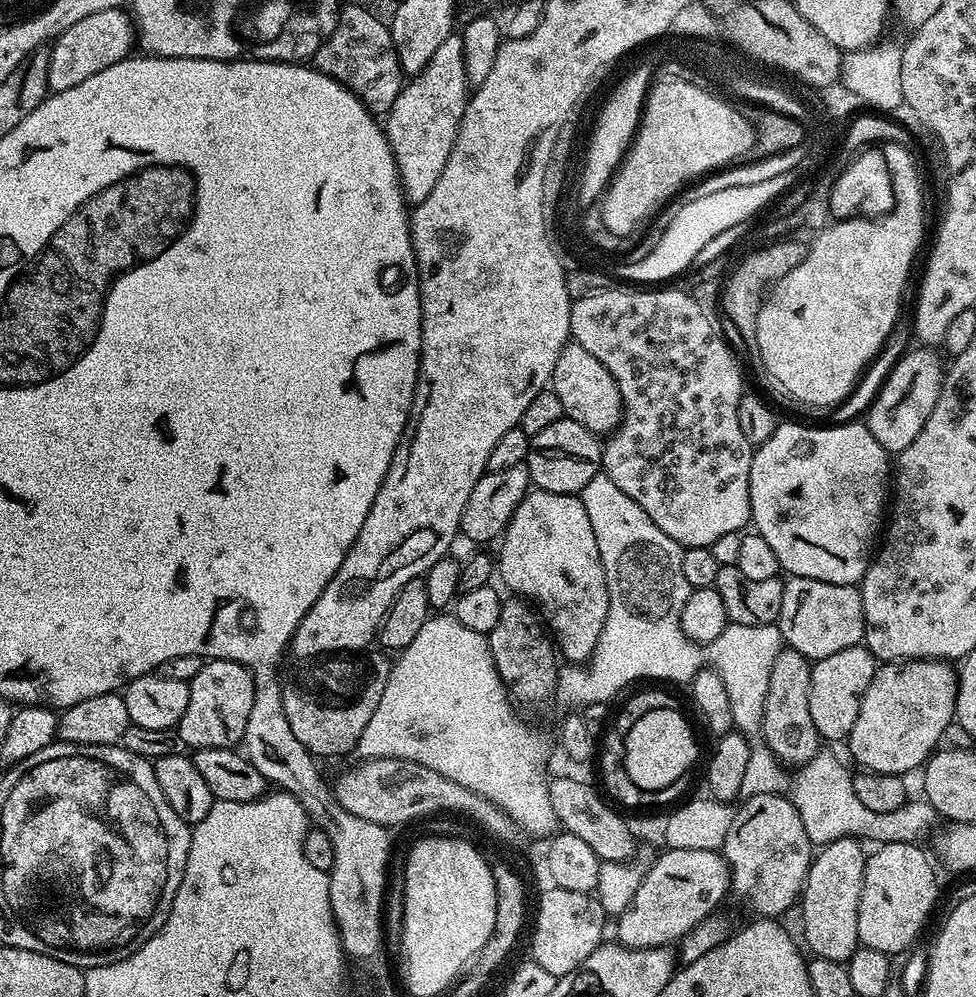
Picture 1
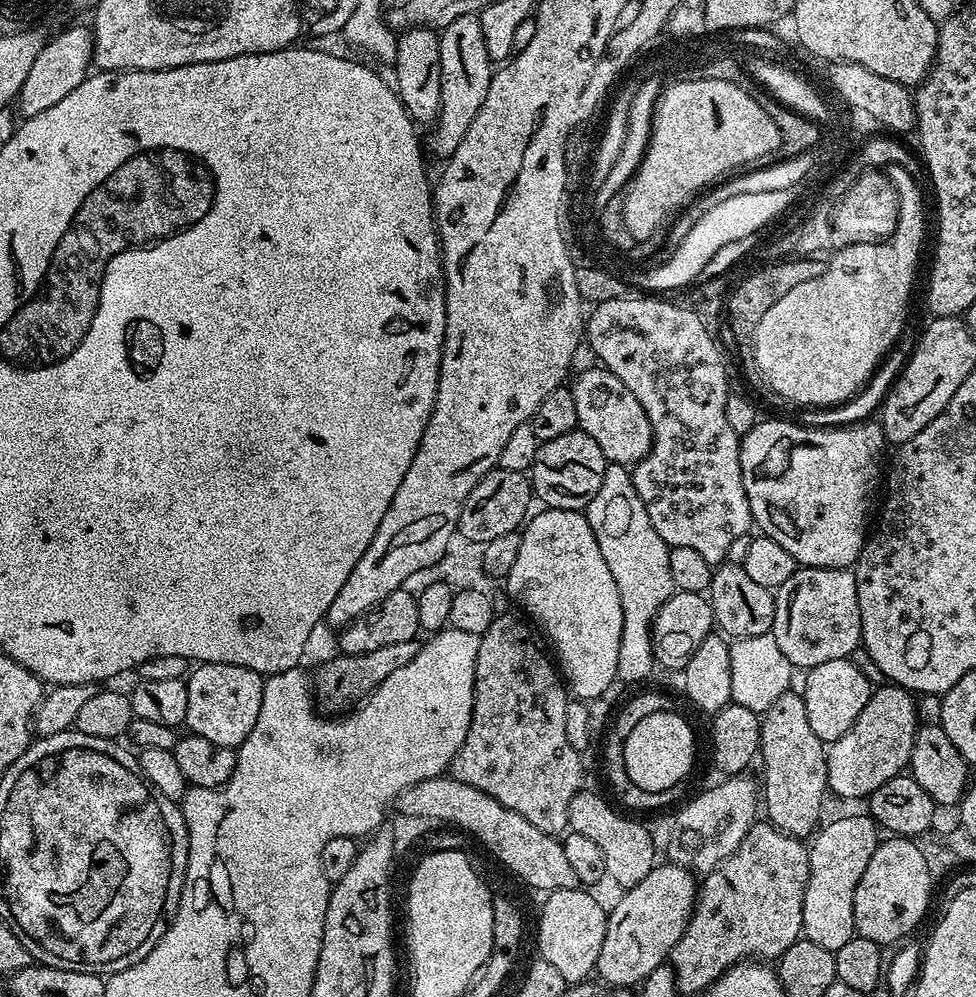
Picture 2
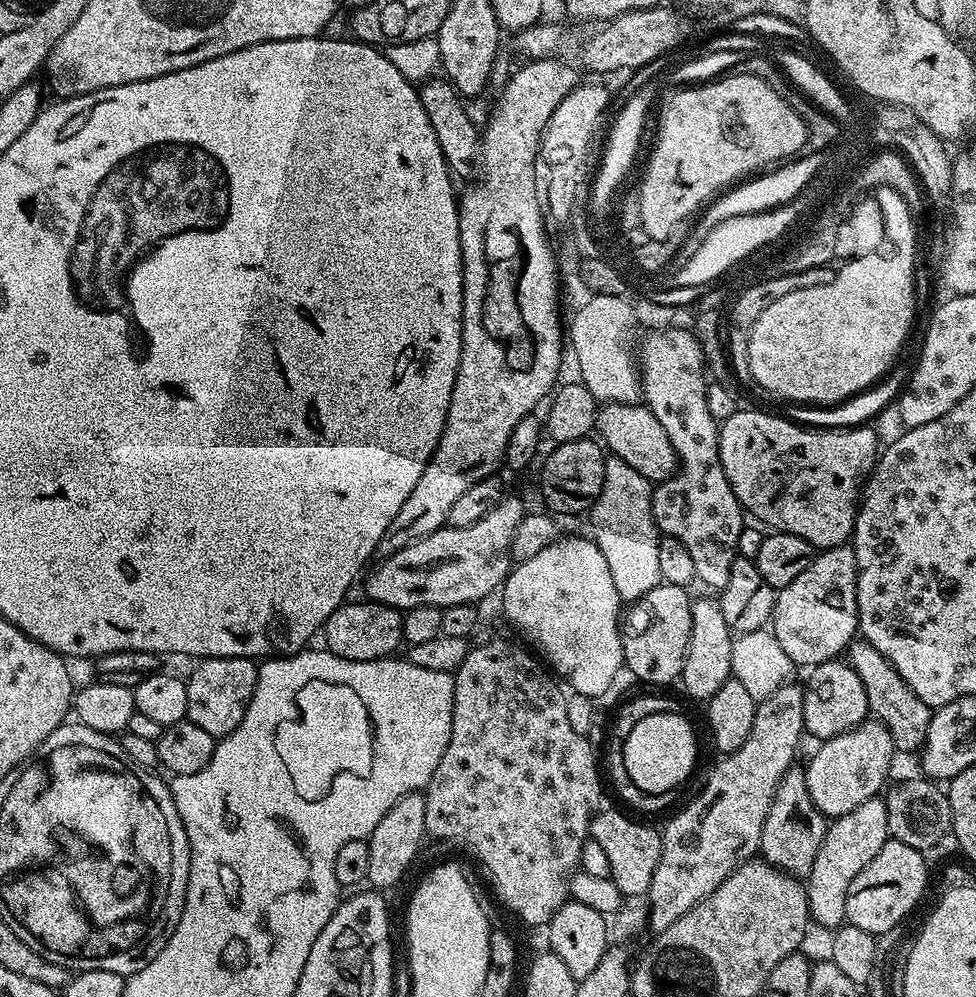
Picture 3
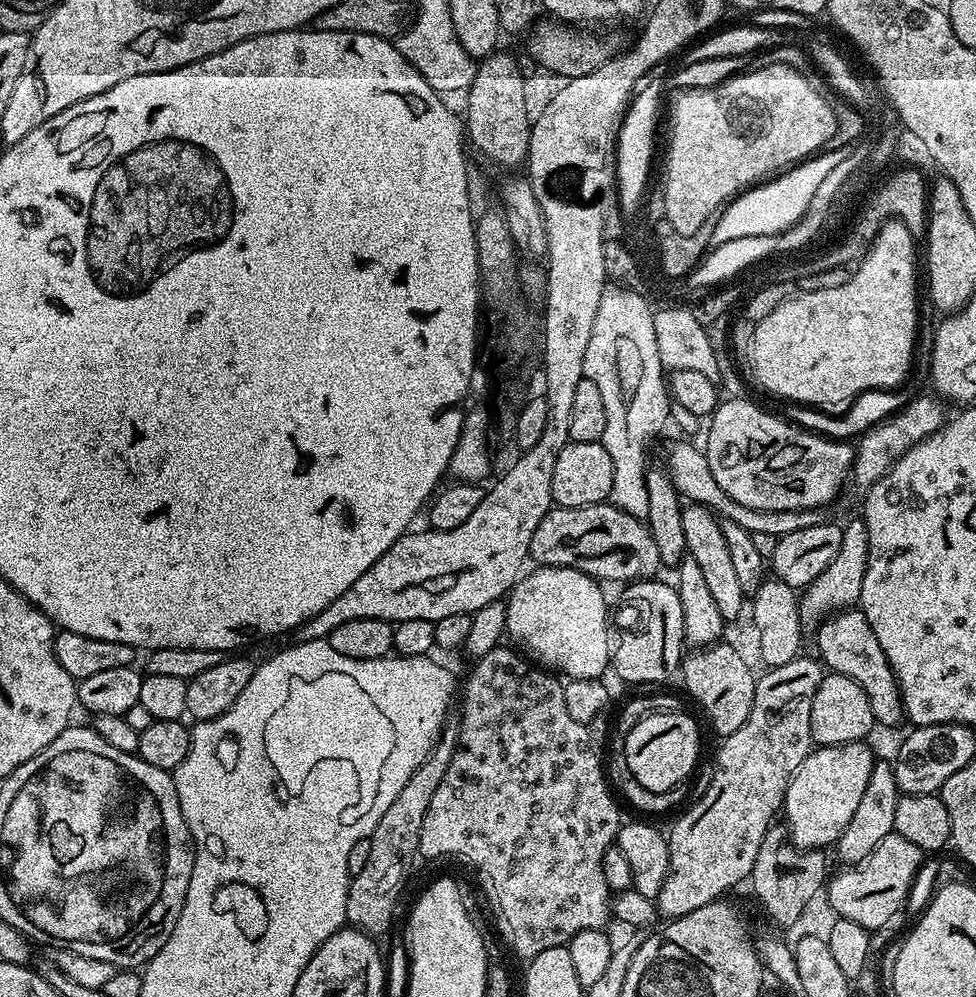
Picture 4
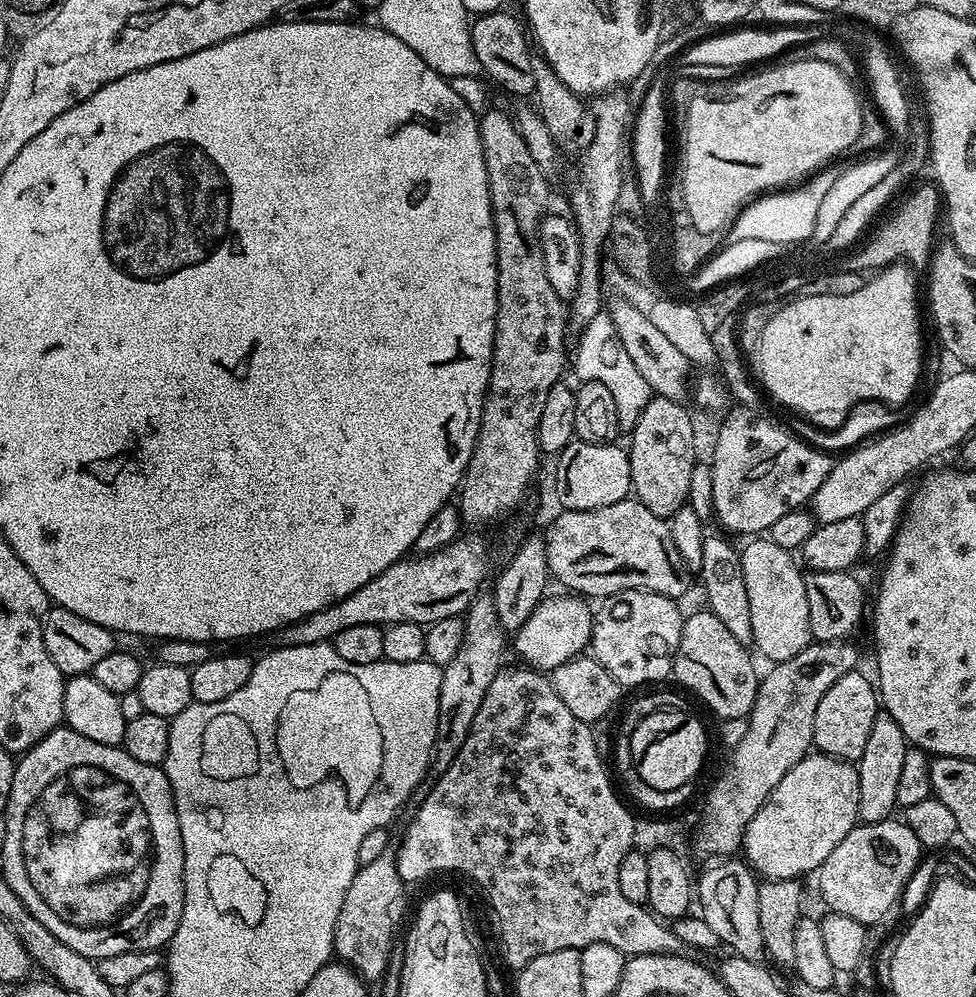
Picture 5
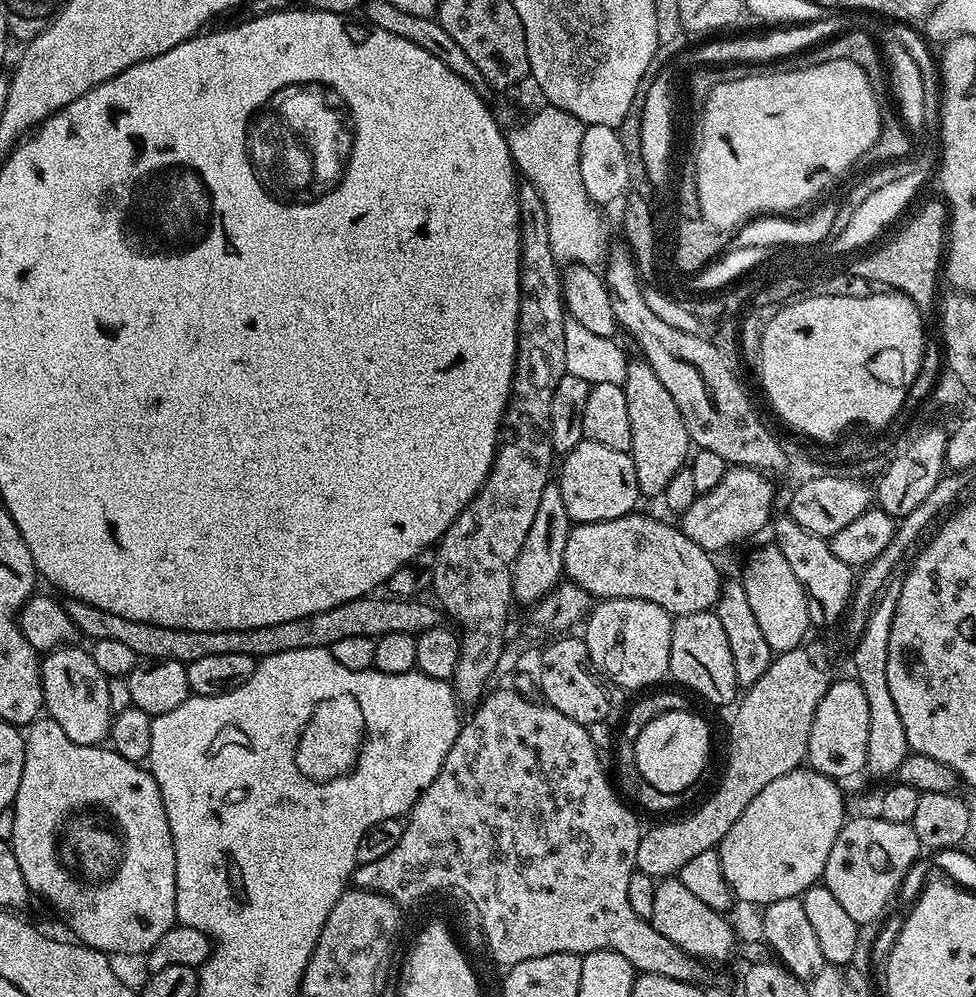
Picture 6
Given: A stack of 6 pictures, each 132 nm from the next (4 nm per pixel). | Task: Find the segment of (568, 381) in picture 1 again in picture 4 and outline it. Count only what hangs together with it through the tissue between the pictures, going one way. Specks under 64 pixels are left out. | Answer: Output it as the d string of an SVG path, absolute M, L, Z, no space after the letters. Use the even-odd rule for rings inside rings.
M680 440L668 452L668 464L666 463L668 477L674 482L681 497L693 504L703 504L713 512L732 522L738 522L742 530L752 534L770 534L777 538L786 534L794 534L797 530L806 530L806 526L818 526L825 523L825 513L819 508L807 508L806 510L754 510L750 506L742 506L742 502L734 502L718 482L714 482L714 474L710 474L710 462L703 447L695 448L692 444Z

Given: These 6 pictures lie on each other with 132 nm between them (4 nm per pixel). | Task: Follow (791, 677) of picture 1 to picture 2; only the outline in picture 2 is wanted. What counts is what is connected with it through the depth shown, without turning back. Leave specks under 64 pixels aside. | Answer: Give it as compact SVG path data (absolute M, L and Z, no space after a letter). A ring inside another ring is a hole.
M783 692L760 716L759 763L764 763L762 812L767 823L797 838L808 838L821 823L820 811L828 792L826 745L810 730L803 695Z

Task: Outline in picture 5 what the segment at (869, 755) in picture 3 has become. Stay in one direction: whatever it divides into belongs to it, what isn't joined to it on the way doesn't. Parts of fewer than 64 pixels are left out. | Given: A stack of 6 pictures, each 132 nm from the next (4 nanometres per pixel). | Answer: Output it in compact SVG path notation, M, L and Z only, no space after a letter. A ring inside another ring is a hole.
M809 754L774 786L744 831L742 856L757 877L800 880L830 858L830 850L858 823L858 774L855 763L823 754Z

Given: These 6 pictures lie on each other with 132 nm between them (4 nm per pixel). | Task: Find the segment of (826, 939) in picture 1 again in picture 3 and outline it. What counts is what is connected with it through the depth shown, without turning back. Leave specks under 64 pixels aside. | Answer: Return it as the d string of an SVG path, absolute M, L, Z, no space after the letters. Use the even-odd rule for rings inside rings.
M880 798L862 802L862 806L854 806L850 814L837 816L829 823L822 846L814 858L814 866L806 877L808 915L815 923L831 930L845 923L846 894L850 890L850 882L854 882L863 868L870 866L874 854L882 850L889 838L886 806Z

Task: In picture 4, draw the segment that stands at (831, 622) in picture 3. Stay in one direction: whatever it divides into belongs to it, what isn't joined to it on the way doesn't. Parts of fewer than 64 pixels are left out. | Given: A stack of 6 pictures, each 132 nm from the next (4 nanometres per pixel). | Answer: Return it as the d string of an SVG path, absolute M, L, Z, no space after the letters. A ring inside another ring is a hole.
M856 518L843 525L842 546L838 546L838 554L814 582L803 589L799 597L800 622L808 630L816 630L828 619L830 614L843 612L859 605L862 594L862 578L866 578L866 562L868 561L868 534L863 518Z

